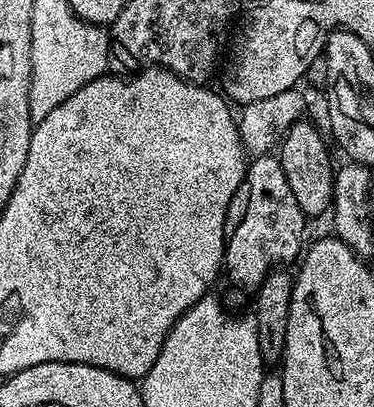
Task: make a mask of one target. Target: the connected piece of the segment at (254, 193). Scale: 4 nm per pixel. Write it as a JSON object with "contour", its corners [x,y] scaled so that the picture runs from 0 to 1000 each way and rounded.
{"contour":[[[717,381],[711,386],[684,386],[663,403],[660,423],[655,428],[655,455],[660,464],[660,496],[650,504],[650,526],[639,533],[639,545],[628,553],[628,565],[615,565],[612,580],[602,592],[602,681],[610,681],[628,700],[642,700],[650,710],[671,710],[668,715],[690,713],[693,700],[709,686],[709,676],[722,671],[727,661],[738,658],[749,646],[767,646],[757,641],[786,644],[802,629],[805,614],[813,609],[816,590],[810,592],[810,570],[821,563],[826,550],[824,536],[805,518],[805,509],[794,509],[794,489],[783,482],[783,467],[773,459],[773,440],[762,440],[762,420],[751,410],[743,383]]]}

